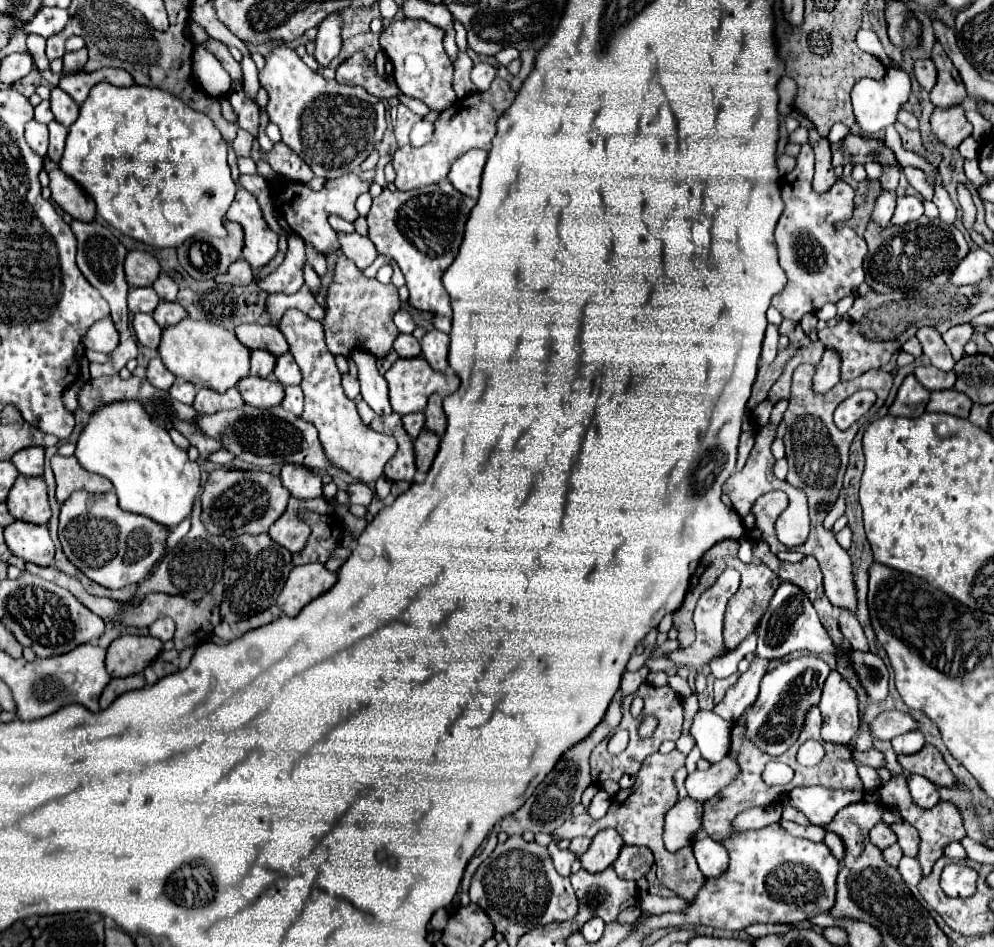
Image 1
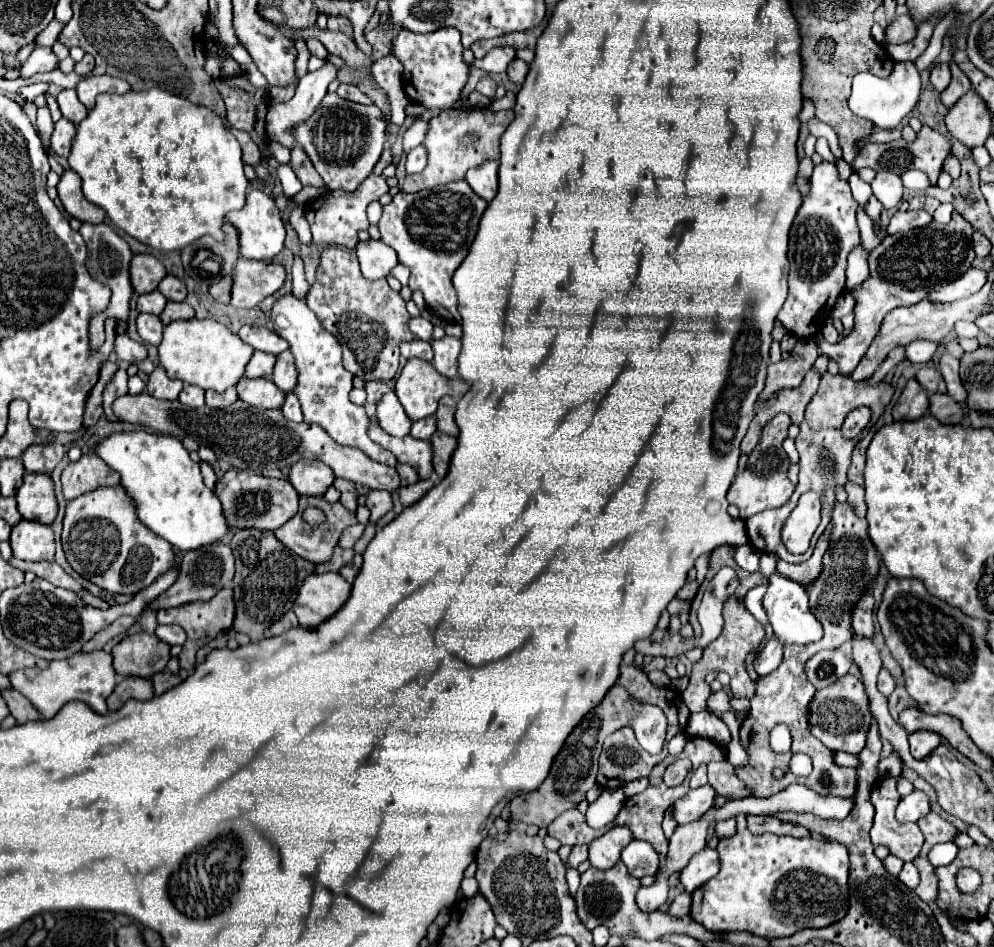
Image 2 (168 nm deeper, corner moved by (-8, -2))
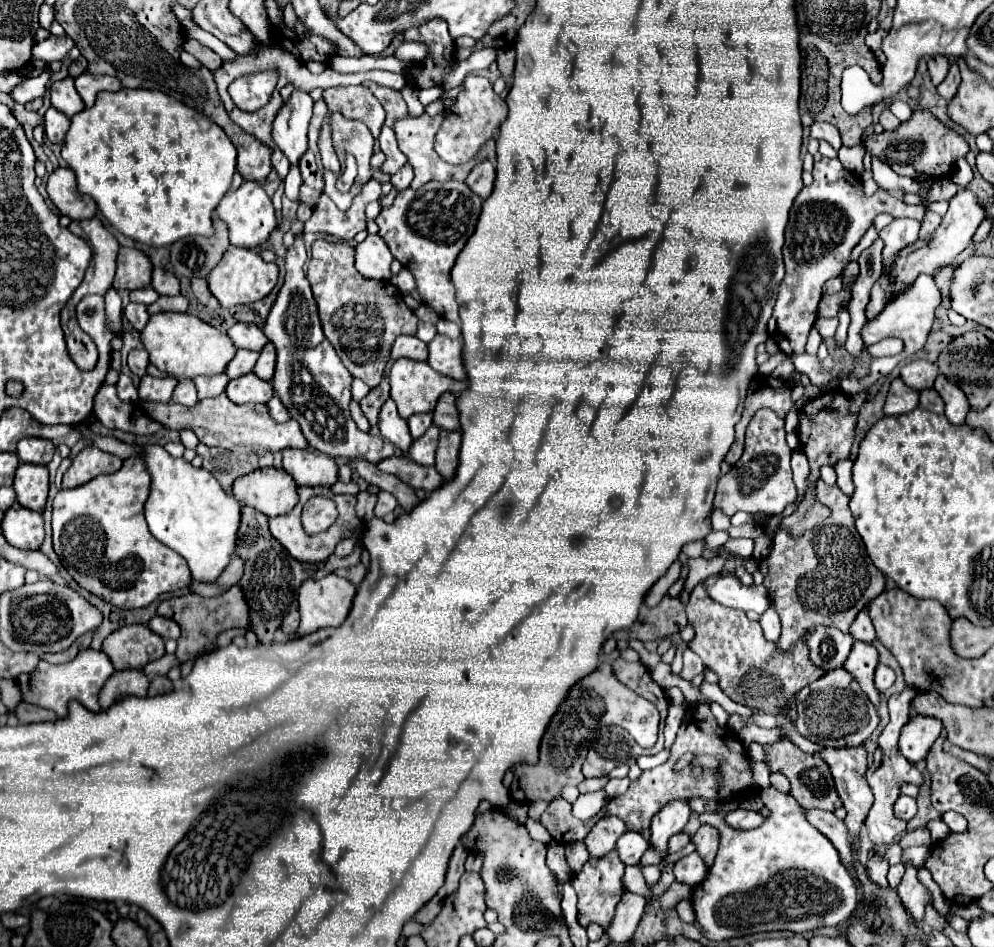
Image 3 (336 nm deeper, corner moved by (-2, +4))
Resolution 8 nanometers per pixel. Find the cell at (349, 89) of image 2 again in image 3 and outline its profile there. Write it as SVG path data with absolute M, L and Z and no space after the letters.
M330 87L324 91L324 101L328 103L330 111L340 111L348 119L364 121L372 135L378 139L380 127L384 123L384 109L368 87Z

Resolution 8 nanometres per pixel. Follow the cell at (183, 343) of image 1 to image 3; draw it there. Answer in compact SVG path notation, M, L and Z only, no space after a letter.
M190 313L152 315L142 331L142 343L150 355L150 363L154 363L168 375L174 375L176 379L194 379L198 375L224 373L226 365L236 355L236 347L226 333Z

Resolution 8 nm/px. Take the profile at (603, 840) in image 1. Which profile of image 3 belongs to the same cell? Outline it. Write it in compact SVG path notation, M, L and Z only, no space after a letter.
M602 817L586 835L584 843L590 853L590 857L604 857L616 847L616 841L620 835L624 835L628 829L624 821L618 817Z

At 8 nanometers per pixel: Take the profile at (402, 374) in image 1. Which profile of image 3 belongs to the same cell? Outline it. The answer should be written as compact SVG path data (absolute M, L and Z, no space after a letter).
M406 357L394 361L394 365L390 369L390 397L396 401L398 413L404 419L408 419L410 415L416 415L416 413L434 411L434 405L436 405L436 401L442 393L449 391L460 395L466 387L468 387L466 381L458 381L458 379L446 377L446 375L438 375L428 363L418 363L418 361L406 359Z

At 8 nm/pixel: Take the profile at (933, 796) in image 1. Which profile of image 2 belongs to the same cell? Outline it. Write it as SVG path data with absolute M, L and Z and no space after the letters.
M914 791L914 793L900 799L900 805L896 809L896 819L900 823L910 823L910 821L922 819L928 813L930 813L930 803L928 803L926 793Z

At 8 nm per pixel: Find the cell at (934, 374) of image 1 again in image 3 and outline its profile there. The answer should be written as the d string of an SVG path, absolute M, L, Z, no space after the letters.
M914 359L914 361L906 363L900 371L900 377L904 379L904 383L916 391L930 389L936 375L938 375L938 365L926 361L926 359Z

